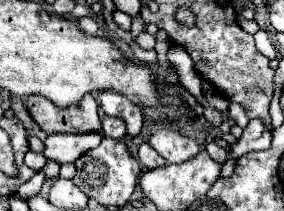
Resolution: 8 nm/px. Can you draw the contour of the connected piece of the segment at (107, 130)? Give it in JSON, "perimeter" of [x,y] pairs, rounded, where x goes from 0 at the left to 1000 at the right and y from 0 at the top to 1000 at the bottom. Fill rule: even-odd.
{"perimeter":[[[363,550],[363,635],[384,645],[384,654],[426,664],[426,654],[440,654],[440,607],[433,607],[433,588],[419,569]]]}

